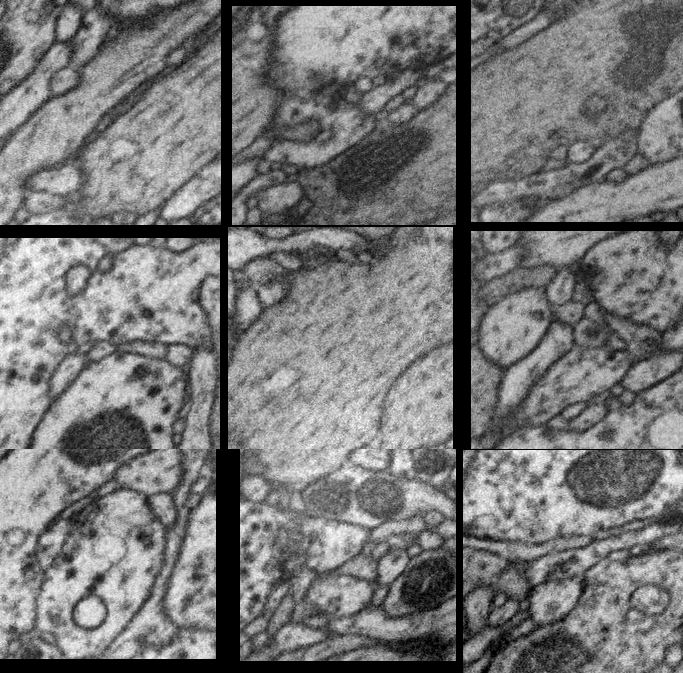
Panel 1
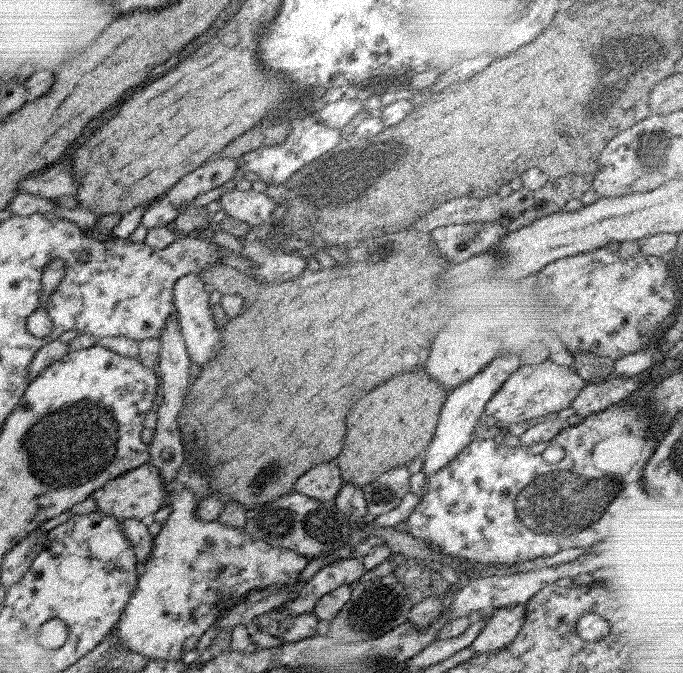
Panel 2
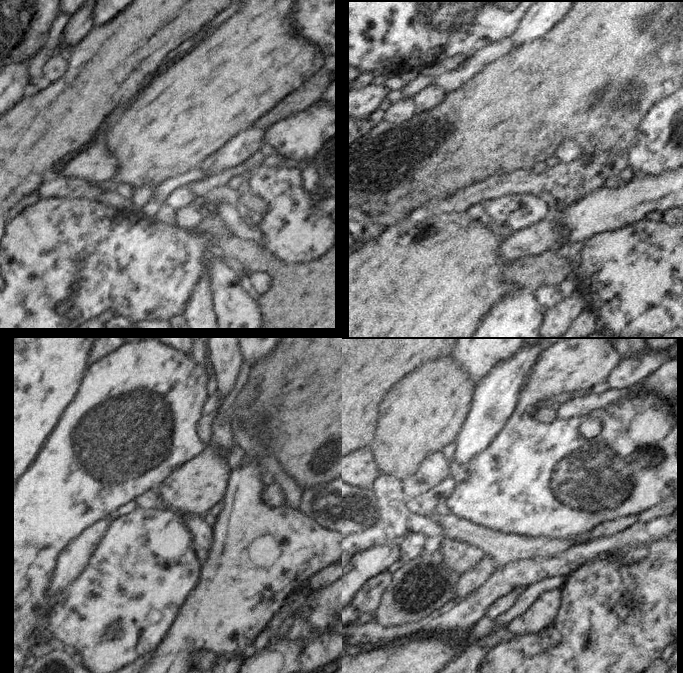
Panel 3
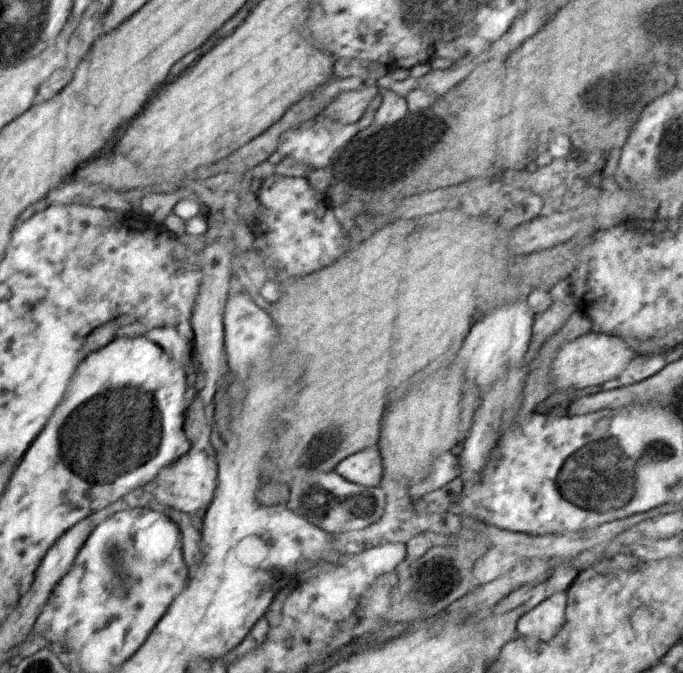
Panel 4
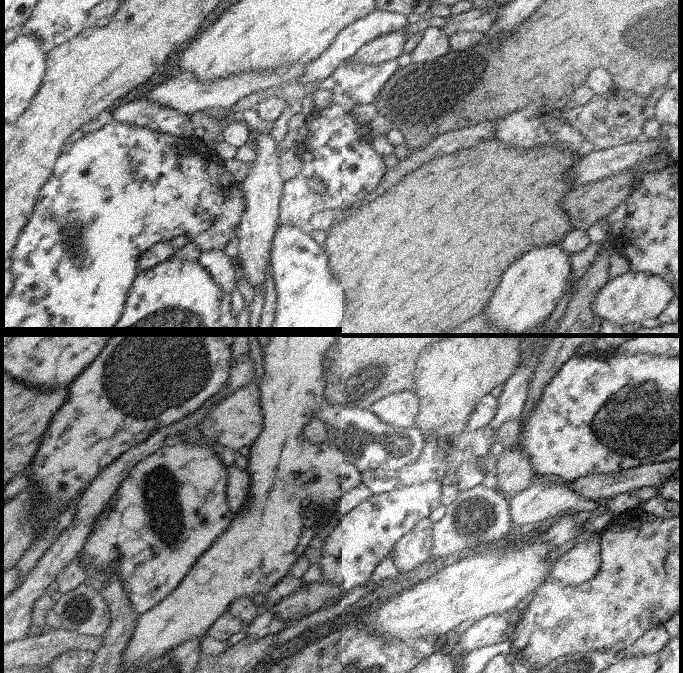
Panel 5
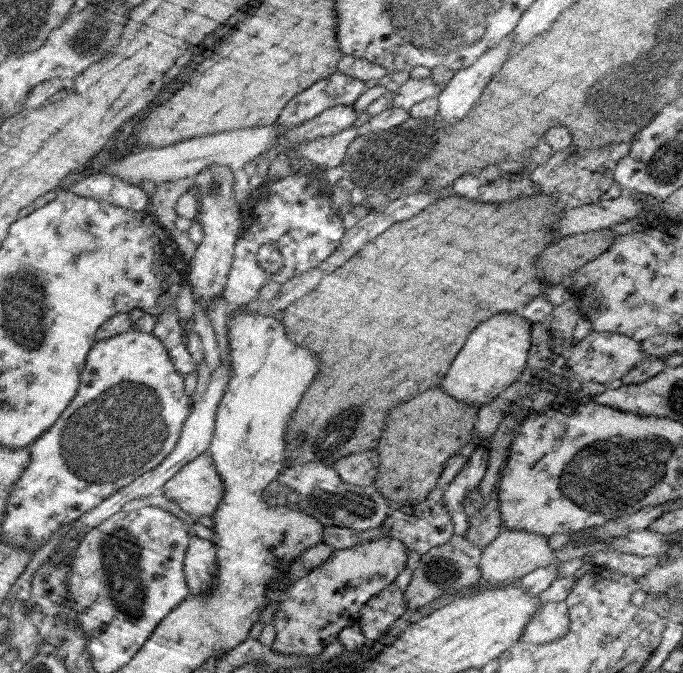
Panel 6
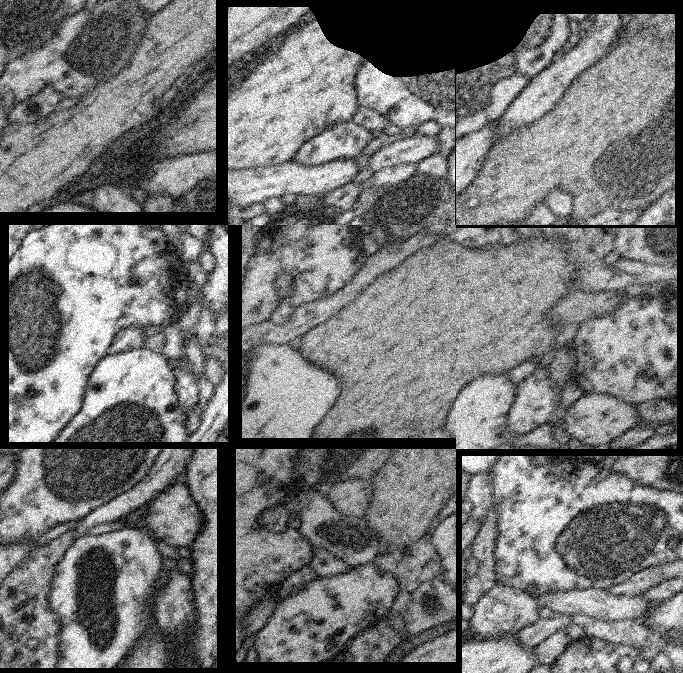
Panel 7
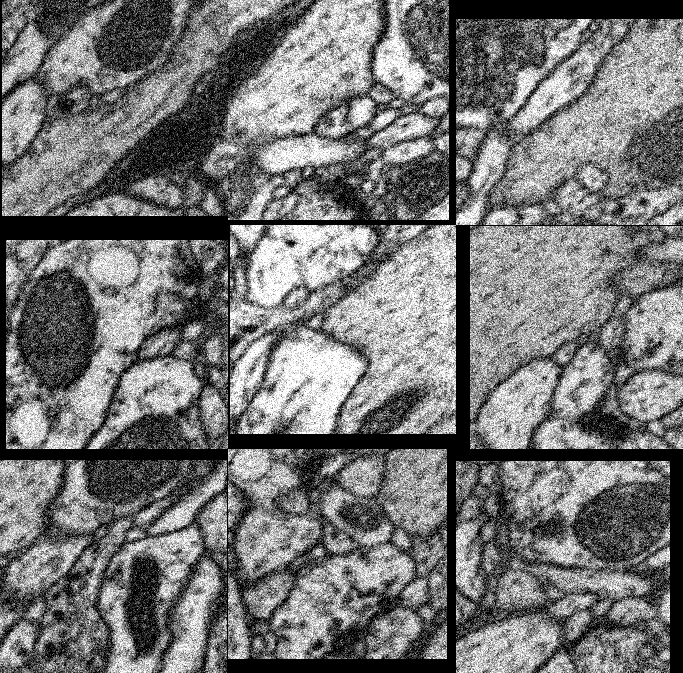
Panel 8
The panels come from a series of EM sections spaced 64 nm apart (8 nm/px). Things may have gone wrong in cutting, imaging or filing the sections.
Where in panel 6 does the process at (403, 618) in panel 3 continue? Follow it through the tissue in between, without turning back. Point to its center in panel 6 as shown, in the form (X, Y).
(442, 570)

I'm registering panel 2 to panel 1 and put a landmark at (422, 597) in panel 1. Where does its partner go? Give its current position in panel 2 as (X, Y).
(363, 628)

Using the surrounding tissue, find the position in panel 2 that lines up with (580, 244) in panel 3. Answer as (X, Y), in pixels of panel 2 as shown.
(540, 269)

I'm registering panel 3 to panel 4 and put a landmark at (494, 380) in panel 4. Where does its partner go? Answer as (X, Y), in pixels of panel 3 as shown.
(487, 382)

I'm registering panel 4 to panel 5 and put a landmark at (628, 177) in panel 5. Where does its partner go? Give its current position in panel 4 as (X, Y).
(589, 238)

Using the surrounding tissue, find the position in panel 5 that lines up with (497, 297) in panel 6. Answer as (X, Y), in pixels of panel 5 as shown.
(535, 234)

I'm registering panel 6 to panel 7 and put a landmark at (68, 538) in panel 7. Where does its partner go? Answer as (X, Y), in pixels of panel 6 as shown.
(94, 518)

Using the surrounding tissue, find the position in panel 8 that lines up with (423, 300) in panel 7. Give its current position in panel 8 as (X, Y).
(438, 278)

